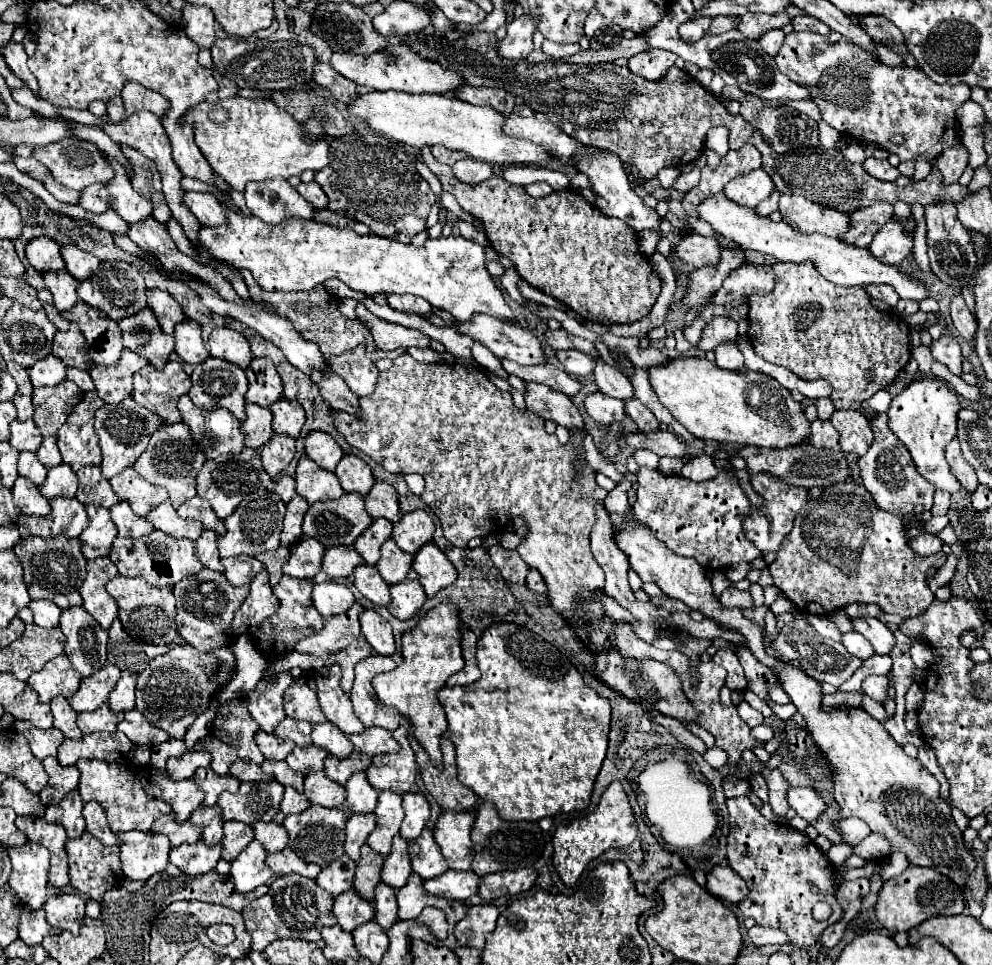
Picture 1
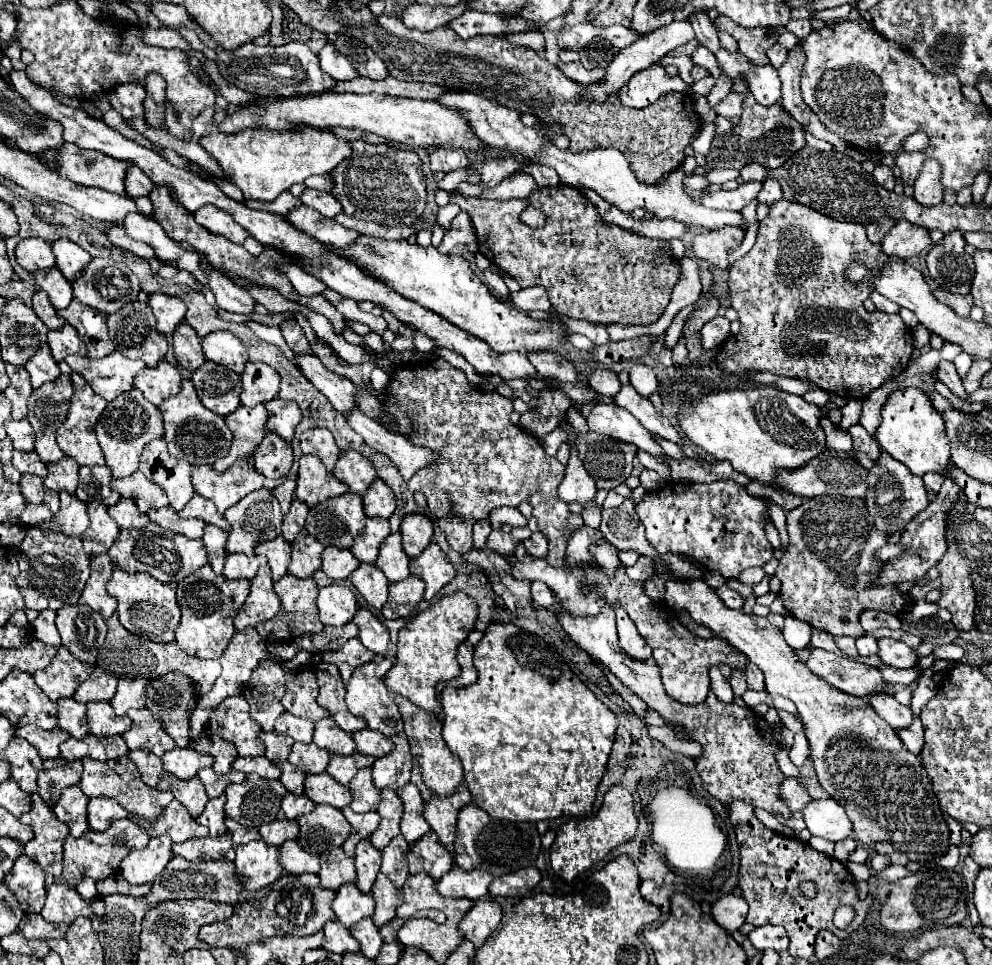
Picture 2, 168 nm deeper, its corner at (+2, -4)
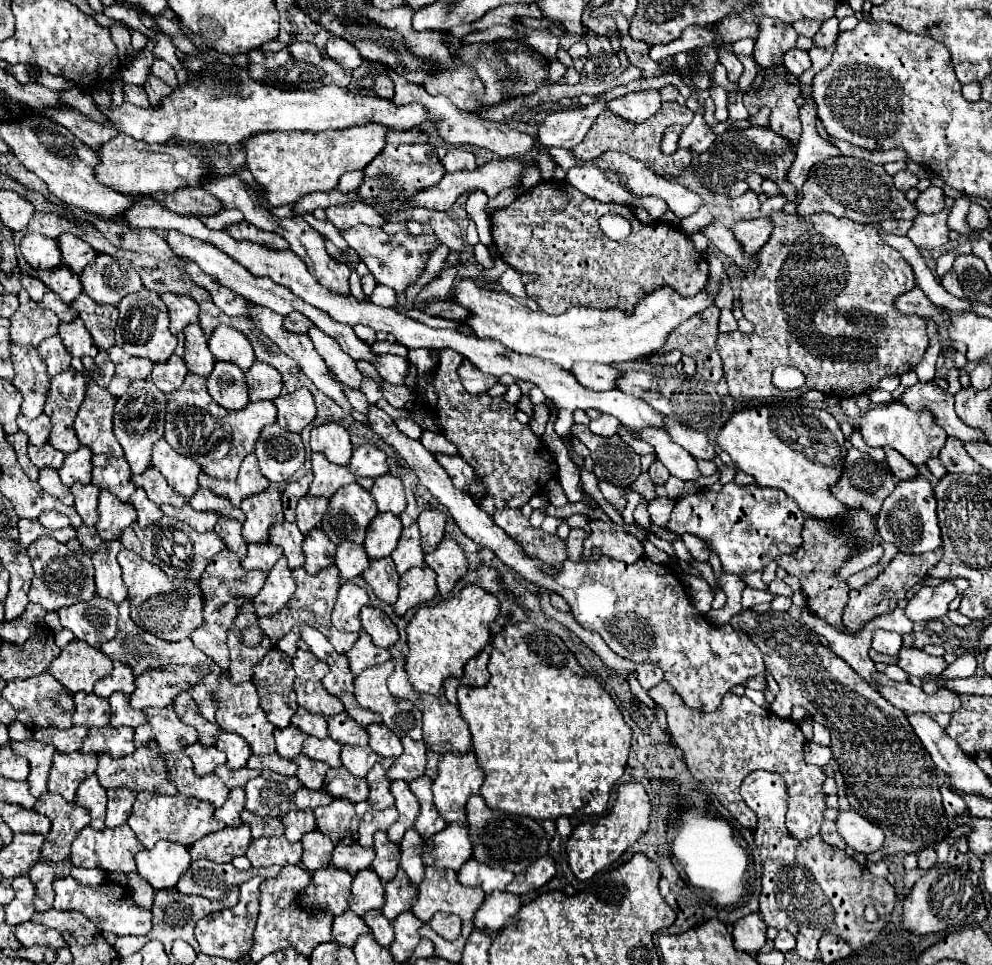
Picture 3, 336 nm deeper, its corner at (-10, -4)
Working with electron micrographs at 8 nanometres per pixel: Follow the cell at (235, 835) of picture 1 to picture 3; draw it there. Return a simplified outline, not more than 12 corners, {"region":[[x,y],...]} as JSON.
{"region":[[242,811],[252,839],[284,835],[280,819],[262,819]]}

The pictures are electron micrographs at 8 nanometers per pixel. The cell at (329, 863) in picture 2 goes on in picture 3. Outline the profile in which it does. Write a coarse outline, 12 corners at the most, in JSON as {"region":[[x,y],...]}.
{"region":[[336,845],[332,865],[356,875],[374,861],[374,849]]}

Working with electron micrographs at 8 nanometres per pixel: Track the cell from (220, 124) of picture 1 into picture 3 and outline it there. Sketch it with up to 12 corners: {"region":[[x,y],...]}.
{"region":[[388,127],[256,133],[246,167],[274,205],[332,191]]}

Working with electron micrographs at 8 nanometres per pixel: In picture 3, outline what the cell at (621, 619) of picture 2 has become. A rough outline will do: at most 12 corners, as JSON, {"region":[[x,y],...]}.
{"region":[[638,665],[636,675],[644,689],[664,679],[658,665]]}

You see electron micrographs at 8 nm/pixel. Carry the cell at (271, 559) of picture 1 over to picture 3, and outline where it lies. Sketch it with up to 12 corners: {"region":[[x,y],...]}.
{"region":[[294,523],[270,527],[290,569],[304,565],[304,535]]}

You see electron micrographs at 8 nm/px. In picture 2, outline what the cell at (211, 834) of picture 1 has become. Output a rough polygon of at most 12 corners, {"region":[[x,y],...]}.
{"region":[[226,795],[210,799],[196,819],[210,837],[226,833]]}

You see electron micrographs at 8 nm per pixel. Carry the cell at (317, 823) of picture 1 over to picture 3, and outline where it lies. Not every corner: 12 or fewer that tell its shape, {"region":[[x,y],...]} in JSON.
{"region":[[334,799],[314,809],[320,833],[332,843],[358,841],[358,817],[350,801]]}

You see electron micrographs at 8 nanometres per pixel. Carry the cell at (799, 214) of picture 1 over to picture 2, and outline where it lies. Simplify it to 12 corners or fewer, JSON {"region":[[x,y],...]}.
{"region":[[786,199],[728,271],[722,375],[864,399],[912,359],[882,247]]}

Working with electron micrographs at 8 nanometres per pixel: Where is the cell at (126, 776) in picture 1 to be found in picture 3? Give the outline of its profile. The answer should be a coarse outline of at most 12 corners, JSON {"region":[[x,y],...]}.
{"region":[[156,743],[132,755],[98,755],[104,789],[176,795]]}

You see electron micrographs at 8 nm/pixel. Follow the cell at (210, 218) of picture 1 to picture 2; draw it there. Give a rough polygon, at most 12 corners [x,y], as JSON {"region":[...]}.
{"region":[[198,209],[194,217],[204,229],[242,245],[250,233],[232,217],[212,209]]}

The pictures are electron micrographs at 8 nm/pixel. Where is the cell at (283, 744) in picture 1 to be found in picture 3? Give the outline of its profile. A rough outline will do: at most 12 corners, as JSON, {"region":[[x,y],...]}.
{"region":[[298,727],[274,729],[276,753],[292,759],[308,735]]}

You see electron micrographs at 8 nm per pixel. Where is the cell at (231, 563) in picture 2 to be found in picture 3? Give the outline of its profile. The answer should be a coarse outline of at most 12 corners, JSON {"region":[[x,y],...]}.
{"region":[[248,545],[242,567],[270,571],[283,556],[280,547]]}

